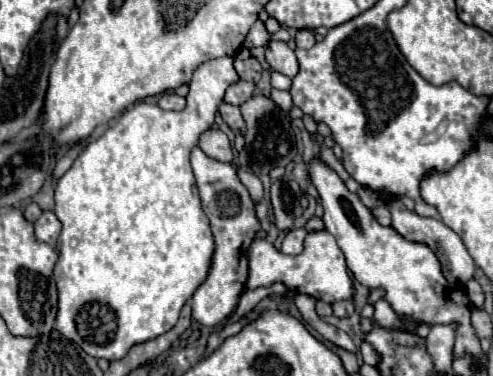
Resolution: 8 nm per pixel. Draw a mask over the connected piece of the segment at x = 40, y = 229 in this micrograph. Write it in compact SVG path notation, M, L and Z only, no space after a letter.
M43 211L43 215L35 223L35 237L37 237L37 241L55 247L59 231L61 231L61 223L57 221L55 213L53 211Z

